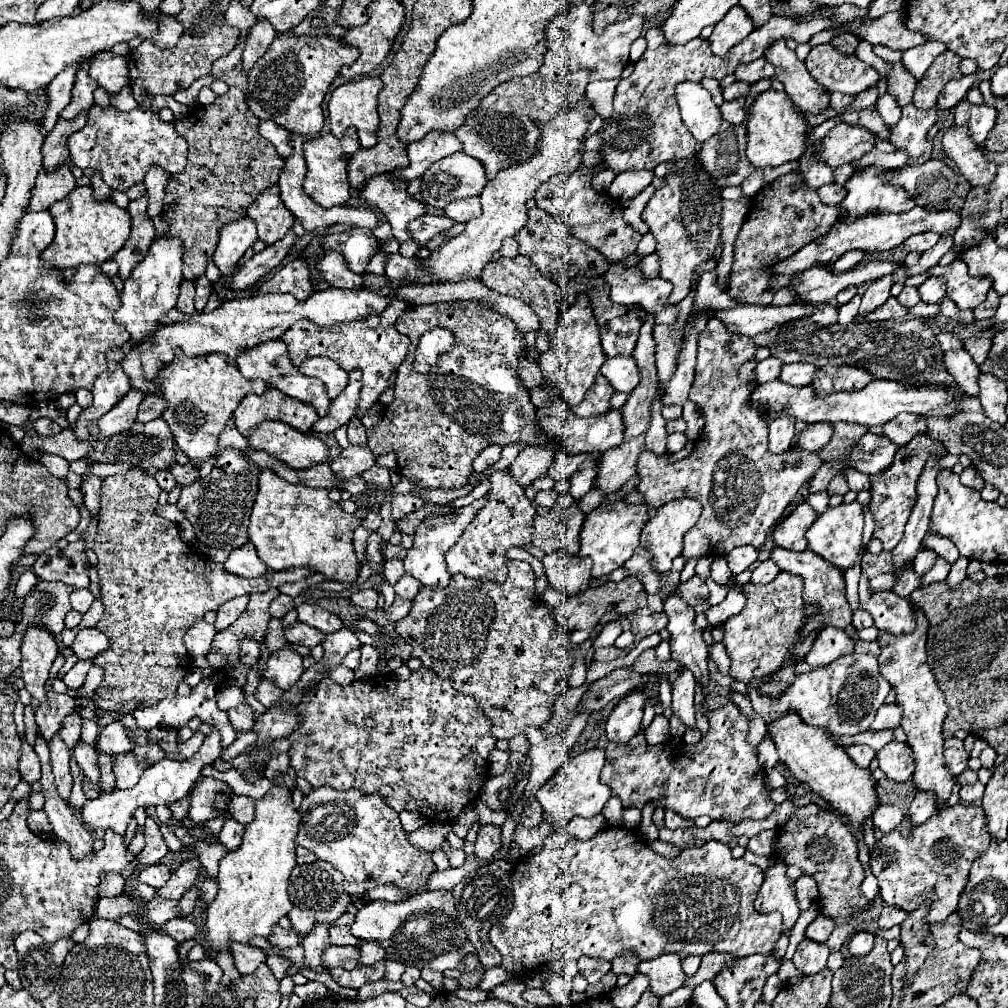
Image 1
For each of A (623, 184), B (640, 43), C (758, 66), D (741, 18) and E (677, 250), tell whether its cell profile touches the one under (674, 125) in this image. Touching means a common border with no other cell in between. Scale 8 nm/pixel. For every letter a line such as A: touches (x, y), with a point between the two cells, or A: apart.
A: touches (635, 170)
B: touches (644, 51)
C: touches (746, 62)
D: touches (730, 47)
E: touches (684, 158)

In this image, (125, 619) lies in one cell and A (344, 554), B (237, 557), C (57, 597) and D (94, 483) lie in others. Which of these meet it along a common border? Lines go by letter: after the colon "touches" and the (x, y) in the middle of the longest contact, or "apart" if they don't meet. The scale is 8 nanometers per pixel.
A: touches (291, 568)
B: touches (240, 575)
C: apart
D: touches (99, 498)

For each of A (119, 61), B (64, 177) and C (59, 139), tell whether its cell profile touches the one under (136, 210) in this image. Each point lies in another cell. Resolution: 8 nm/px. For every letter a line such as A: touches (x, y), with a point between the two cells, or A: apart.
A: apart
B: apart
C: apart

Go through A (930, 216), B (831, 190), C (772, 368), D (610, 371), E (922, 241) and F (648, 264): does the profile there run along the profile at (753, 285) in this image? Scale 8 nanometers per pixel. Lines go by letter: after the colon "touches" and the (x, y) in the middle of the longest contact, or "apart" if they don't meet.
A: touches (799, 249)
B: touches (821, 200)
C: apart
D: apart
E: apart
F: apart

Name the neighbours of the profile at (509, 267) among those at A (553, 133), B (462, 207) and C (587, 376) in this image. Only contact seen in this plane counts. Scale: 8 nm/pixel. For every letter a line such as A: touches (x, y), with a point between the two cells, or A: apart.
A: touches (483, 268)
B: apart
C: touches (555, 331)

